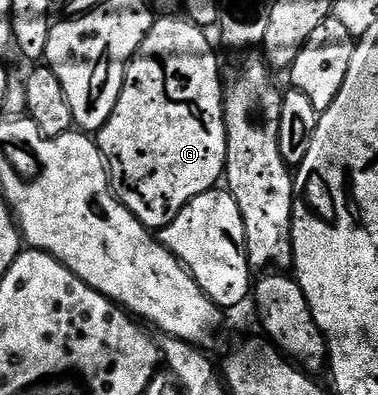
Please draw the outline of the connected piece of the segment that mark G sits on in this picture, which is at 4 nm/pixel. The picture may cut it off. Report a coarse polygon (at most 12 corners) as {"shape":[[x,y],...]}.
{"shape":[[154,18],[95,142],[160,229],[222,182],[204,30]]}

